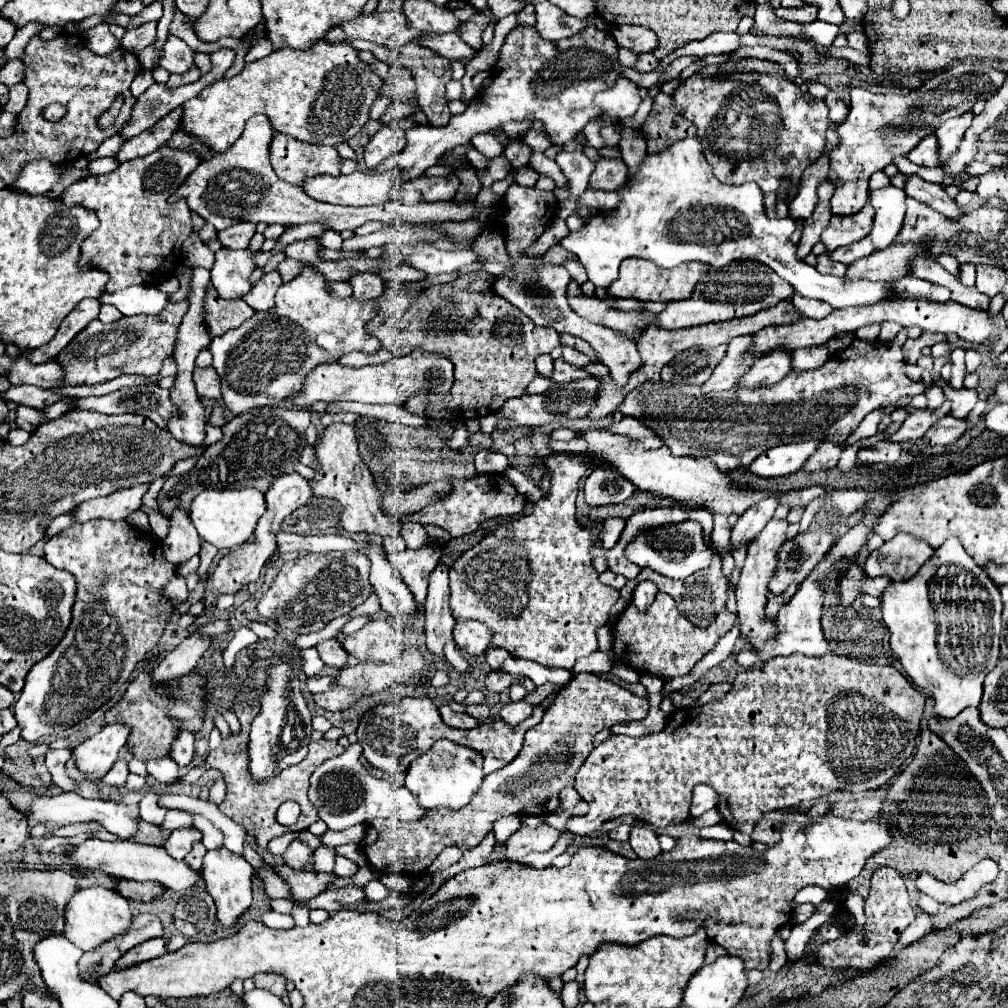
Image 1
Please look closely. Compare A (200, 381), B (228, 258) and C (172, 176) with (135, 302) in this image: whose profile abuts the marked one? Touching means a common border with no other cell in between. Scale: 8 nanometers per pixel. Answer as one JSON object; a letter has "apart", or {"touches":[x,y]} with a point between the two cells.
{"A":"apart","B":"apart","C":{"touches":[131,286]}}

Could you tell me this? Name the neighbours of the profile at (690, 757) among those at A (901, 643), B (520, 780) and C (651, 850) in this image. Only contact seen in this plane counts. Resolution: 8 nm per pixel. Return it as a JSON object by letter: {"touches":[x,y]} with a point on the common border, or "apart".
{"A":{"touches":[910,681]},"B":{"touches":[582,763]},"C":{"touches":[649,827]}}

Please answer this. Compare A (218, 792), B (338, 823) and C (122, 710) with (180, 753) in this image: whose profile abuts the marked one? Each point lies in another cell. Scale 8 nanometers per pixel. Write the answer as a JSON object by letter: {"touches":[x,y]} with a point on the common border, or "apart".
{"A":"apart","B":"apart","C":{"touches":[176,738]}}

